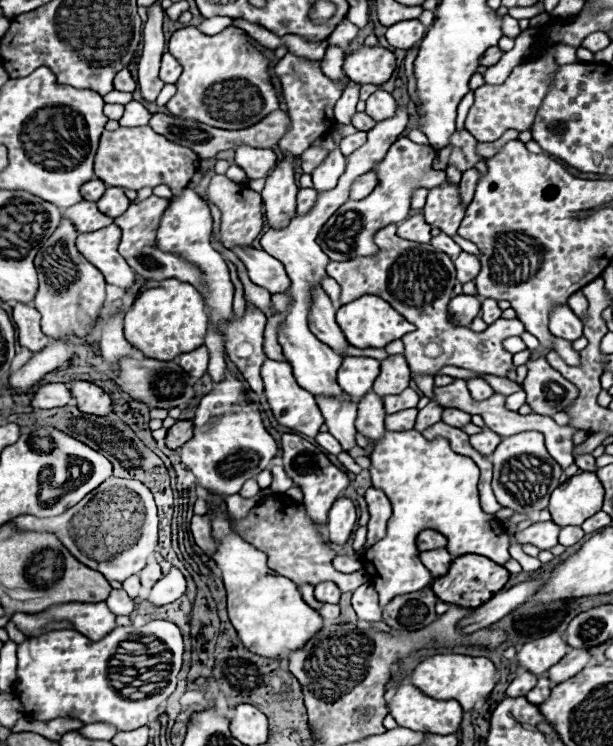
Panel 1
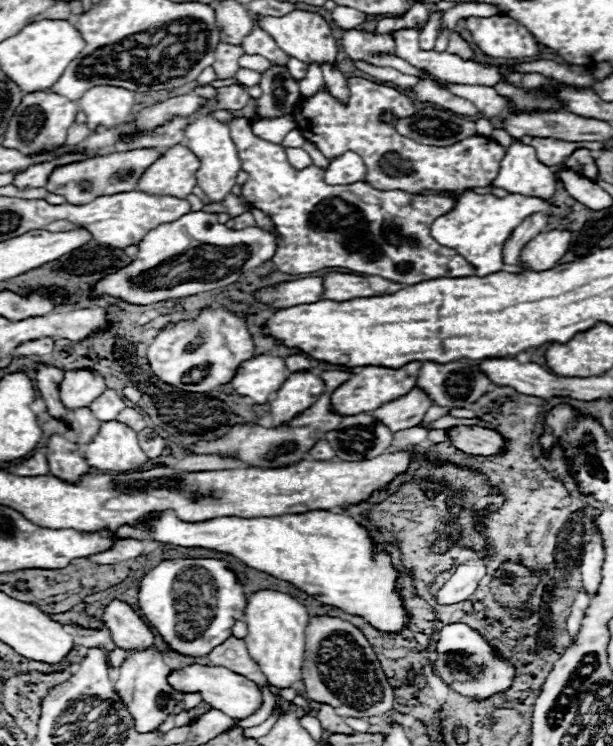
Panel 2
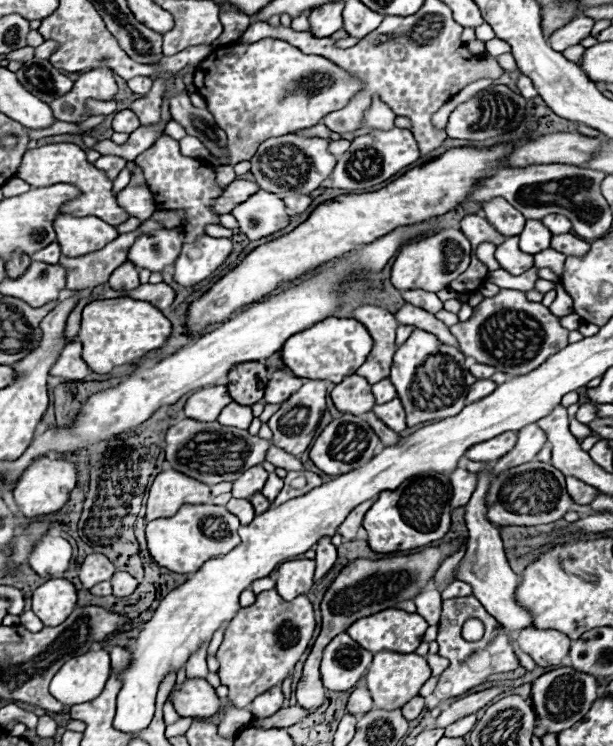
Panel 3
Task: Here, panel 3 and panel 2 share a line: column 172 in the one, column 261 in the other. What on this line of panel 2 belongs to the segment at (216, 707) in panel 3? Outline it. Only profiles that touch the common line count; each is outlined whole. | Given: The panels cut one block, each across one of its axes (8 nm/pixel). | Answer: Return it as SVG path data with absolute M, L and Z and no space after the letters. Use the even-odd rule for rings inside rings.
M194 664L184 670L172 672L168 682L174 686L174 690L184 692L184 694L186 692L200 692L204 702L208 702L214 710L220 710L230 718L248 718L262 704L260 688L252 680L248 680L242 674L236 674L224 666L198 666L198 664Z

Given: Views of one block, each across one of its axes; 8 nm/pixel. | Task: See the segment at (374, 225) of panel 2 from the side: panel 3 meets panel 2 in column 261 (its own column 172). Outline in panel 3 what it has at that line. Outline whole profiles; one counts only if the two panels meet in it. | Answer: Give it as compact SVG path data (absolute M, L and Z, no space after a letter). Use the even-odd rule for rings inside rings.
M164 134L134 162L142 168L160 210L184 210L184 242L194 242L198 234L204 234L206 224L218 224L218 214L212 212L212 204L222 192L216 186L216 174L198 158L182 156L178 140Z

